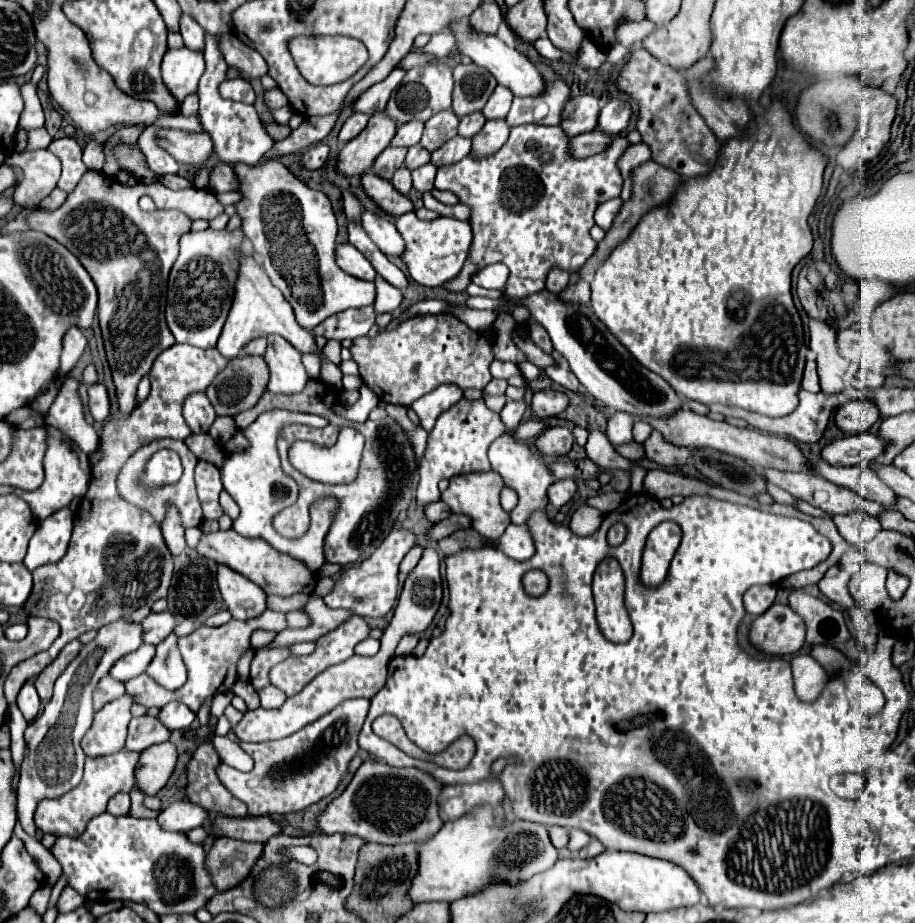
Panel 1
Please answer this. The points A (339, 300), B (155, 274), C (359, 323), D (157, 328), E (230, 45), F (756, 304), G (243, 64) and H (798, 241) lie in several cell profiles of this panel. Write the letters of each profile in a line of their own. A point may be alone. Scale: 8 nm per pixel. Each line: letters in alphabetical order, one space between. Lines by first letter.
A
B D
C
E G
F H

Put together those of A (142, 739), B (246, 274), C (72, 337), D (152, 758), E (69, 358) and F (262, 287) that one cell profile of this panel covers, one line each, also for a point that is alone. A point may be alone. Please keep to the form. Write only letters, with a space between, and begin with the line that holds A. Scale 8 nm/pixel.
A
B F
C E
D

